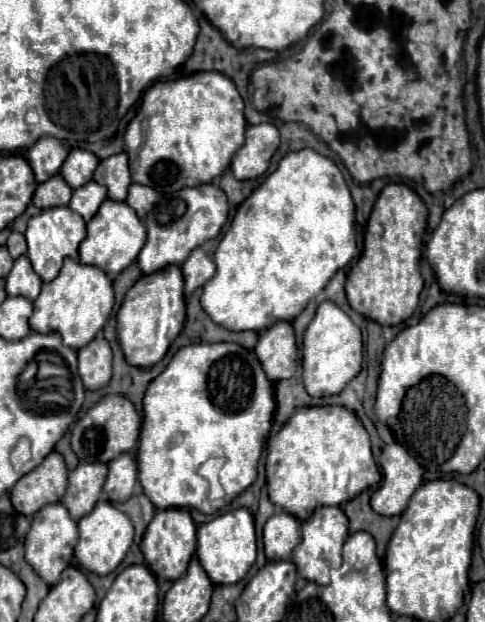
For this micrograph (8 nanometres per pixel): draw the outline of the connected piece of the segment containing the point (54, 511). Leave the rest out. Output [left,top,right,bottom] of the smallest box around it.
[24,502,78,586]

